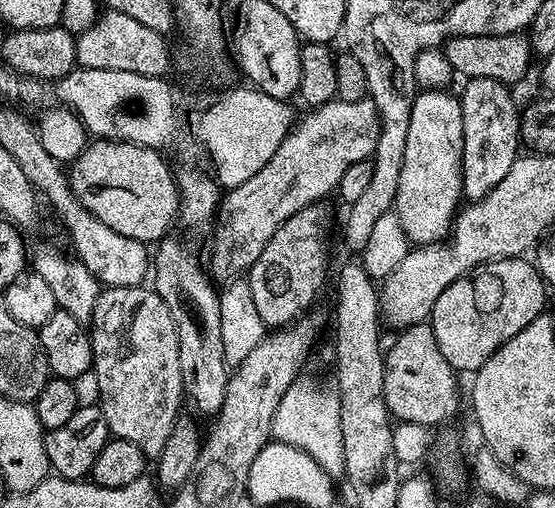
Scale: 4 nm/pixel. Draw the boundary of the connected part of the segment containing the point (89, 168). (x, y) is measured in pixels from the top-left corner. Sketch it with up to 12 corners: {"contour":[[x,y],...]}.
{"contour":[[92,139],[71,189],[150,245],[179,215],[176,173],[128,140]]}

